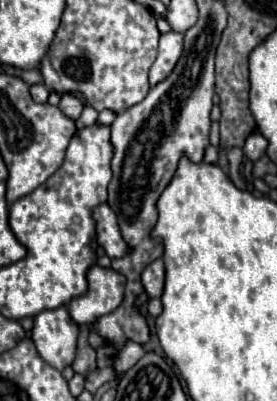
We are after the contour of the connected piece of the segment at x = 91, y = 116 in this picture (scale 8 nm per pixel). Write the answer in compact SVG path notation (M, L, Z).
M85 106L83 114L77 118L77 128L85 128L85 126L91 126L91 124L95 124L95 122L97 122L97 116L99 116L99 112L97 112L95 108L91 108L91 106Z

